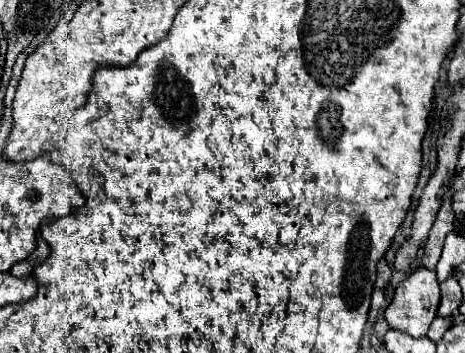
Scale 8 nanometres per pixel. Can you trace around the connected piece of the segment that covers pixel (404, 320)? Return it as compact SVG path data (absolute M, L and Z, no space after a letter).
M416 268L414 272L410 272L394 290L392 302L388 304L388 308L384 310L386 322L390 324L390 328L402 330L410 336L424 336L430 322L436 318L436 308L440 302L440 284L438 284L438 276L436 270L428 270L428 268Z

